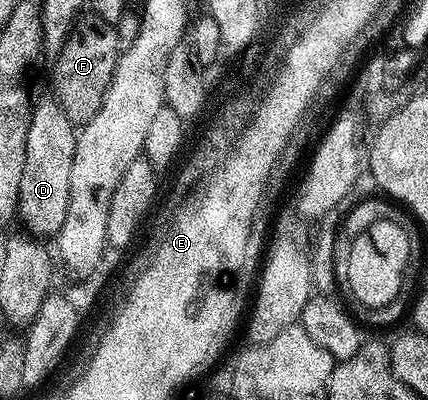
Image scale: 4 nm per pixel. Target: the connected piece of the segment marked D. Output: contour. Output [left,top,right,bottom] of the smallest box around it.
[17,103,75,236]

